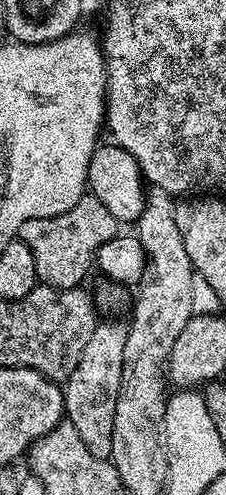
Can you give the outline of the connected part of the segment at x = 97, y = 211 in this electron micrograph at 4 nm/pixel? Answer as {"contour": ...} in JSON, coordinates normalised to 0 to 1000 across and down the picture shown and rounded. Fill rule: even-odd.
{"contour":[[[385,392],[283,432],[230,440],[142,440],[88,457],[75,483],[97,485],[159,529],[173,568],[221,582],[341,582],[363,564],[420,539],[434,507],[460,489],[531,475],[531,451],[434,400]]]}

